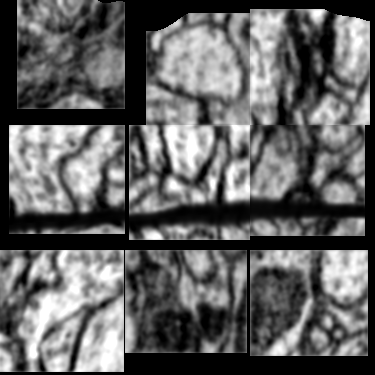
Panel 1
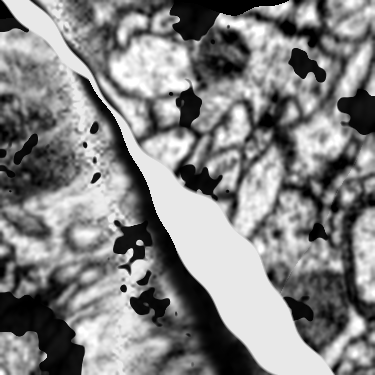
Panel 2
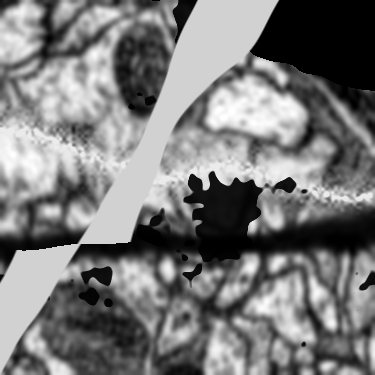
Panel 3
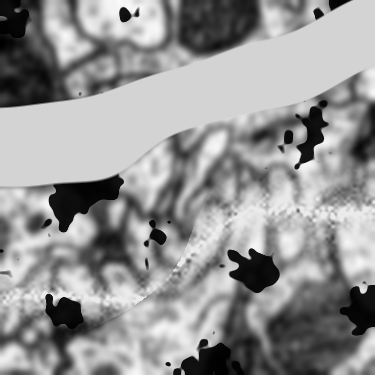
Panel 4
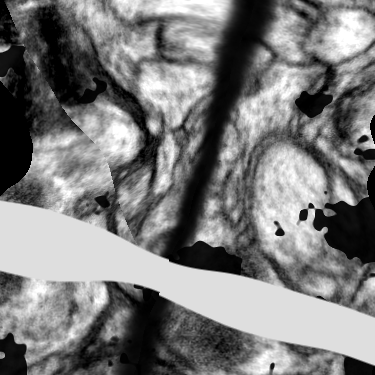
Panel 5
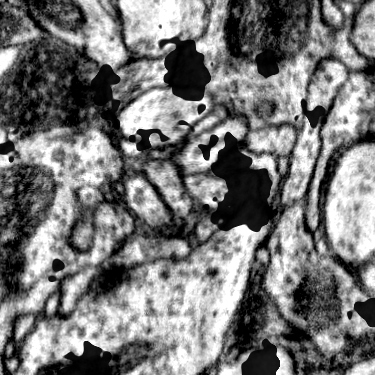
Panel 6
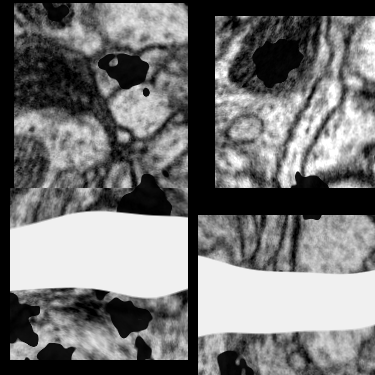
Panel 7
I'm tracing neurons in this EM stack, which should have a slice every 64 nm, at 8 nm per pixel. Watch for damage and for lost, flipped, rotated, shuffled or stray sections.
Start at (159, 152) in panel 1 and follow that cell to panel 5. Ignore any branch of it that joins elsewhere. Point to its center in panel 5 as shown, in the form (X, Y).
(168, 152)

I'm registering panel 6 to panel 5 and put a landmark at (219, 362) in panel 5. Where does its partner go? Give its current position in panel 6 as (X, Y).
(330, 329)

